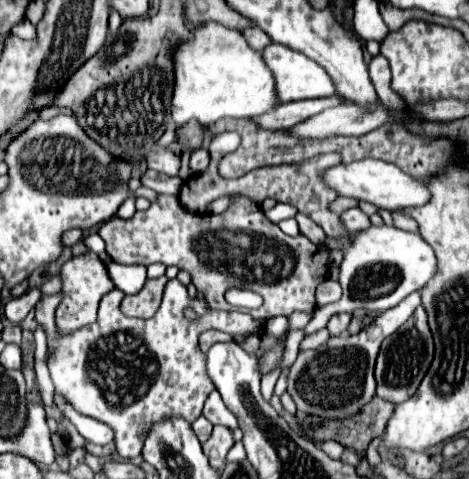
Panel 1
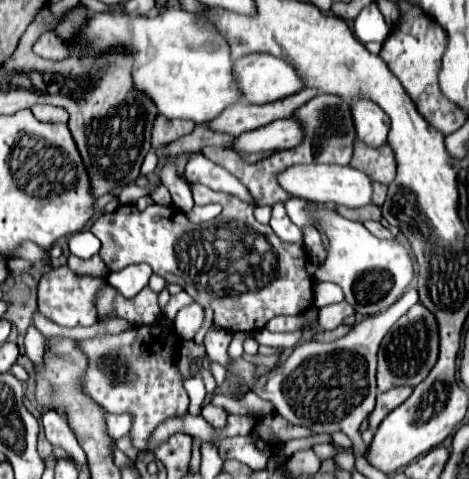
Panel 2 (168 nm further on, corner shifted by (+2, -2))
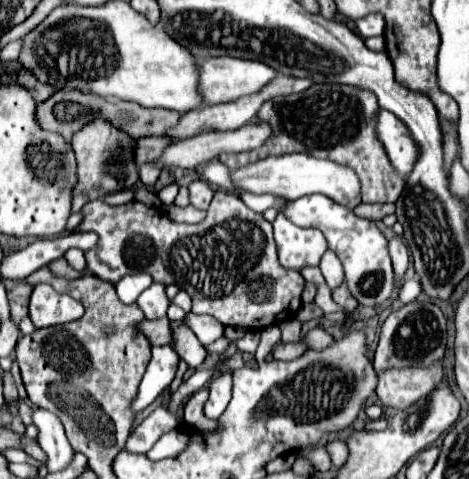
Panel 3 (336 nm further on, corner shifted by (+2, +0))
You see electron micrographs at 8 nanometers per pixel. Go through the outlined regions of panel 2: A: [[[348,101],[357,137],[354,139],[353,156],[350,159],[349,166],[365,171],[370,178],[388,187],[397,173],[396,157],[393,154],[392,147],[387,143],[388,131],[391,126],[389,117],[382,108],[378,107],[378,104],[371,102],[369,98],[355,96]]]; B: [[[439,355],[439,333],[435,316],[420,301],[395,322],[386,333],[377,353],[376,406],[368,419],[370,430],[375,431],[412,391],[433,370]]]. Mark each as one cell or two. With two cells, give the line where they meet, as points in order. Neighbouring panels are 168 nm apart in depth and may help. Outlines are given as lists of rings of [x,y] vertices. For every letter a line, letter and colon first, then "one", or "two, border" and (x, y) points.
A: two, border (357, 137), (368, 145), (377, 146), (383, 142), (386, 143)
B: two, border (412, 389), (399, 387), (377, 393)

